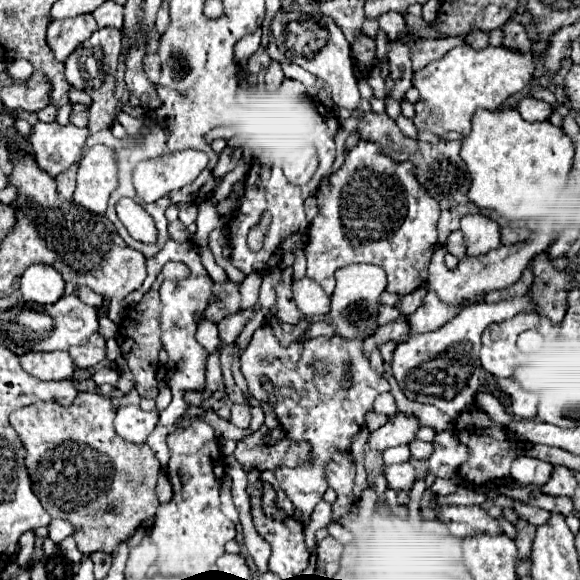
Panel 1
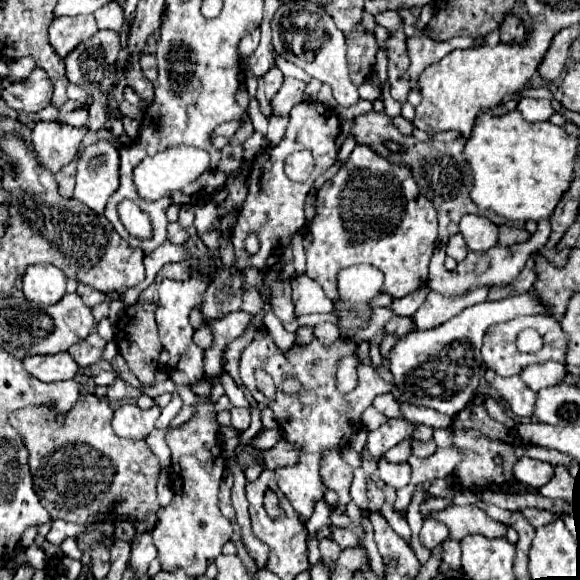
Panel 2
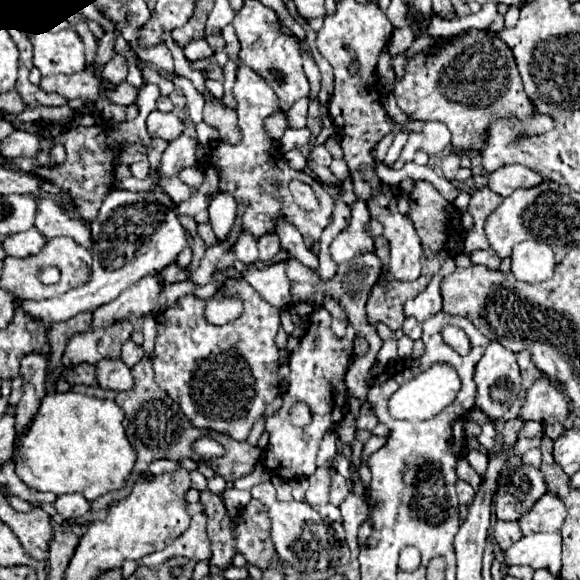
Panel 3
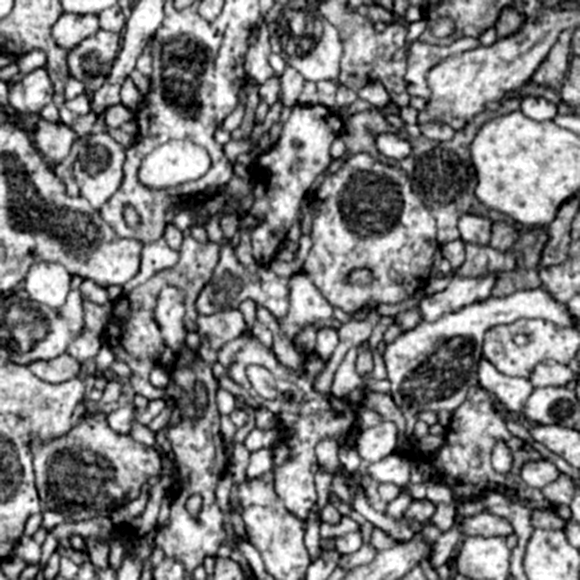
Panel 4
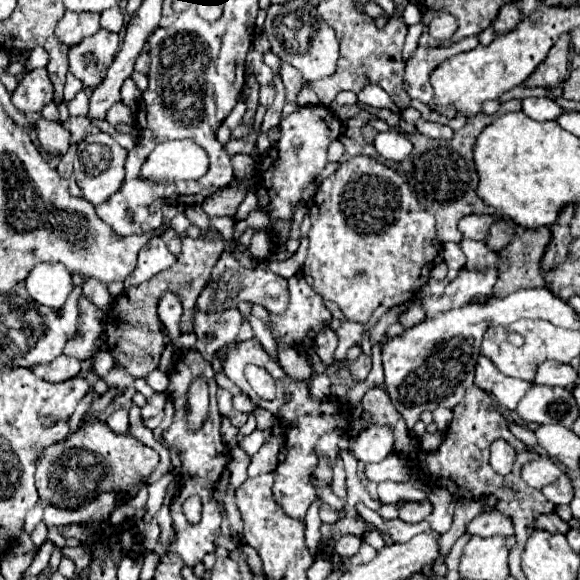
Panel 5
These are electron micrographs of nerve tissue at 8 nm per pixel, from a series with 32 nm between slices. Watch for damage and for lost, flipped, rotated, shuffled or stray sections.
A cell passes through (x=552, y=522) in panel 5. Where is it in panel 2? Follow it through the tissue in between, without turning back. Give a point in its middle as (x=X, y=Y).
(x=538, y=518)

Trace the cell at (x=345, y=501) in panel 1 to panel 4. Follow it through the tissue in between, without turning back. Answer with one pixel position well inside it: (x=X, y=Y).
(x=327, y=450)

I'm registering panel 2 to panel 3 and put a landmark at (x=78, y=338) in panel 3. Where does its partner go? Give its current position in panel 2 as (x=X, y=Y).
(x=507, y=273)

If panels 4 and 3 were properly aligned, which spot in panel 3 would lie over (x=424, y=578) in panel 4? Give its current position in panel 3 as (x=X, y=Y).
(x=116, y=24)

